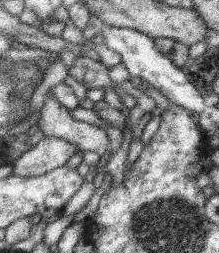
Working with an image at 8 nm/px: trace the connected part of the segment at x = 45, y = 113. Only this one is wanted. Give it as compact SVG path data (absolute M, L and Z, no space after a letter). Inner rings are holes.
M50 89L39 113L36 124L41 137L58 137L74 143L81 152L94 151L99 156L109 149L105 129L71 118L69 110L50 95Z

